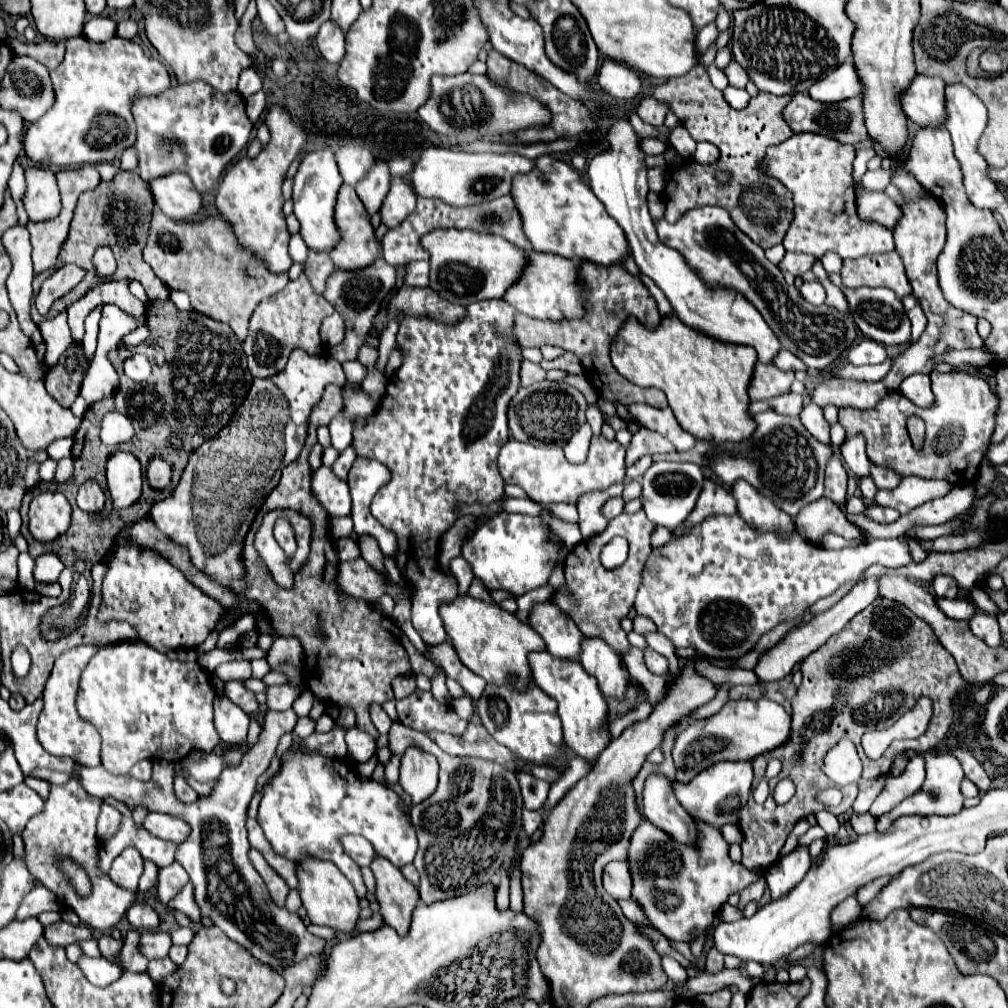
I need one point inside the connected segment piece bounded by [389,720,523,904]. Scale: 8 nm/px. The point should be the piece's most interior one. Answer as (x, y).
(464, 837)

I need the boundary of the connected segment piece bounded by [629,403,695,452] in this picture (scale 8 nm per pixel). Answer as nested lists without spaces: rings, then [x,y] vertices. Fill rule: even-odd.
[[[634,403],[629,406],[629,410],[644,427],[665,436],[679,452],[691,450],[695,446],[695,438],[691,438],[691,434],[679,426],[671,408],[661,410],[649,404]]]

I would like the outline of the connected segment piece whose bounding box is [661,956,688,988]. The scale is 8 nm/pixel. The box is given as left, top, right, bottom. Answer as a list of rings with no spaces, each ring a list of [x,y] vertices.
[[[662,956],[661,963],[669,980],[675,988],[681,987],[688,979],[687,972],[676,960]]]

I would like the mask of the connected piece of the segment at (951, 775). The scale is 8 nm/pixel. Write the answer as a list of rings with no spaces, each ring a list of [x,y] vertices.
[[[926,752],[923,758],[925,758],[925,768],[927,768],[927,780],[925,780],[923,792],[917,792],[915,796],[903,800],[903,804],[895,806],[889,814],[881,816],[881,818],[877,820],[877,830],[879,830],[879,832],[885,832],[885,830],[901,816],[929,816],[929,814],[951,816],[951,814],[955,814],[955,812],[961,812],[961,808],[963,808],[963,794],[961,794],[959,786],[961,786],[961,780],[965,778],[961,764],[959,764],[950,753]]]

